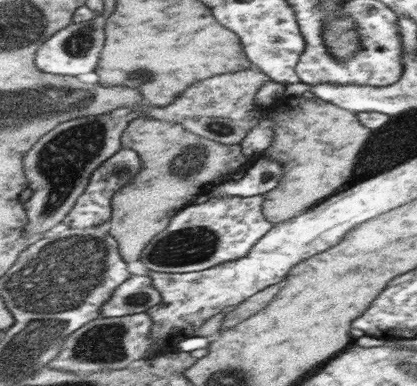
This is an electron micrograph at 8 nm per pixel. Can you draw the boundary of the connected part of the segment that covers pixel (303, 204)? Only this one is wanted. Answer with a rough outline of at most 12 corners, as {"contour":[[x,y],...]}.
{"contour":[[283,96],[261,156],[286,173],[262,194],[273,224],[305,214],[353,173],[359,115]]}

